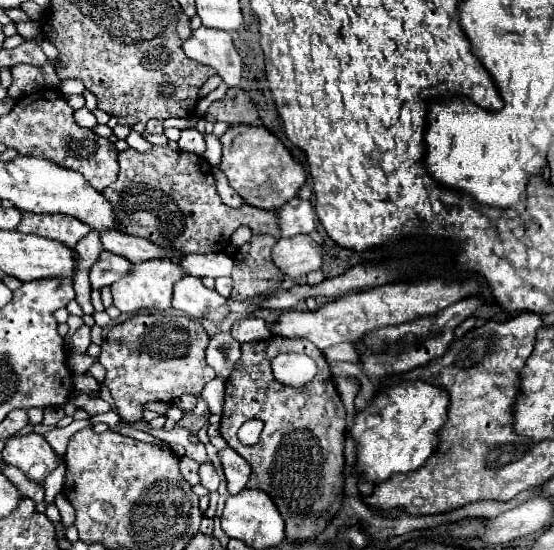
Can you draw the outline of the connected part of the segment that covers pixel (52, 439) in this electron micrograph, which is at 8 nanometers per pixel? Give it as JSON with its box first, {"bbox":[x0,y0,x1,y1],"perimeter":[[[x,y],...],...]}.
{"bbox":[45,419,89,461],"perimeter":[[[85,419],[85,421],[73,421],[69,427],[63,427],[63,429],[59,429],[57,433],[45,433],[45,439],[47,439],[47,443],[53,447],[53,451],[57,453],[57,457],[63,461],[63,457],[65,457],[65,451],[67,451],[67,443],[69,443],[69,439],[73,437],[73,433],[77,433],[77,431],[81,431],[81,429],[85,429],[89,425],[89,421]]]}

